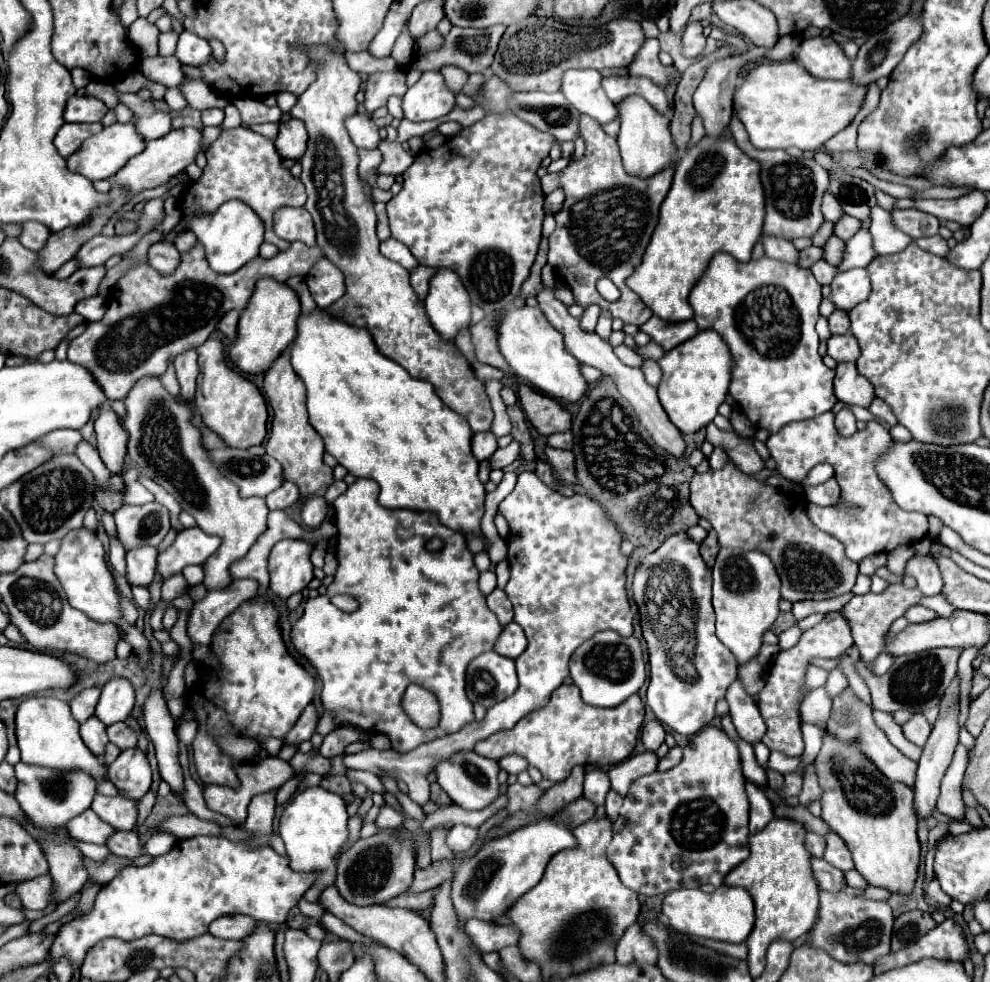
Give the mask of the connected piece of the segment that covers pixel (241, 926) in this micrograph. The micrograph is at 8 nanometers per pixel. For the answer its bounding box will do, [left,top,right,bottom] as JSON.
[210,915,256,939]

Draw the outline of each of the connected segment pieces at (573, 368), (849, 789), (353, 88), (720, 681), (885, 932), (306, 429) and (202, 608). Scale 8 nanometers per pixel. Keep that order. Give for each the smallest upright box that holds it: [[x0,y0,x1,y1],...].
[[498,305,588,403],[812,731,920,893],[290,47,494,433],[632,533,738,735],[808,887,892,965],[264,349,334,497],[188,579,258,647]]

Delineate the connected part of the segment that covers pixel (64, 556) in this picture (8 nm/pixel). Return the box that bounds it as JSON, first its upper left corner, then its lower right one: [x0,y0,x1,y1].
[54,527,148,667]

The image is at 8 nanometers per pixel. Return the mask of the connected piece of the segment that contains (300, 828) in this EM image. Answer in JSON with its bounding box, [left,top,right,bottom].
[280,787,348,903]

